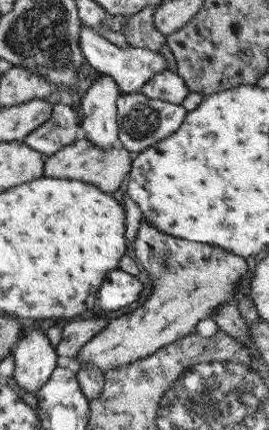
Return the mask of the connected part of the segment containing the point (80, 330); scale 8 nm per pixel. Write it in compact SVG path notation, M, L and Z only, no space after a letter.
M91 317L82 321L66 323L61 329L61 340L55 345L55 354L59 357L75 358L81 347L101 329L105 328L109 319Z

